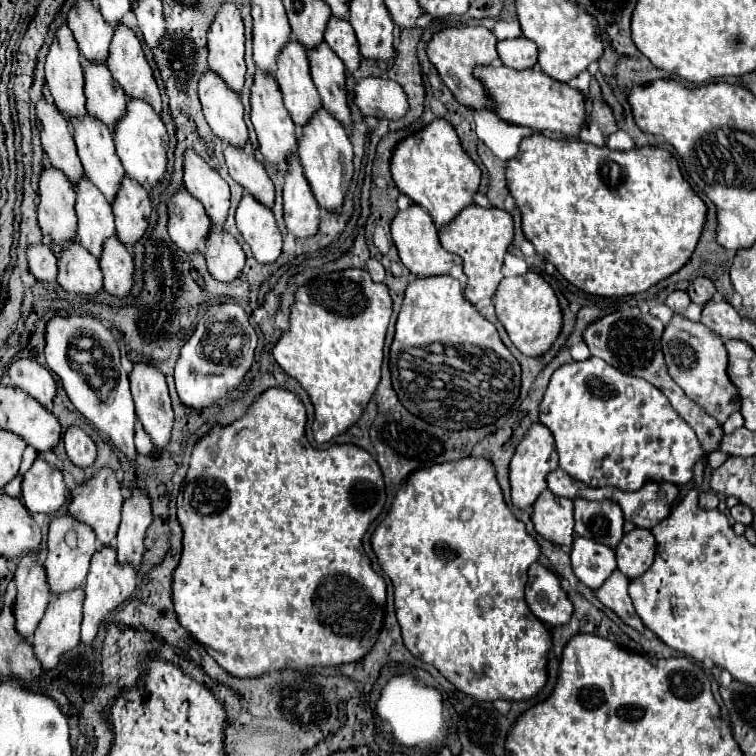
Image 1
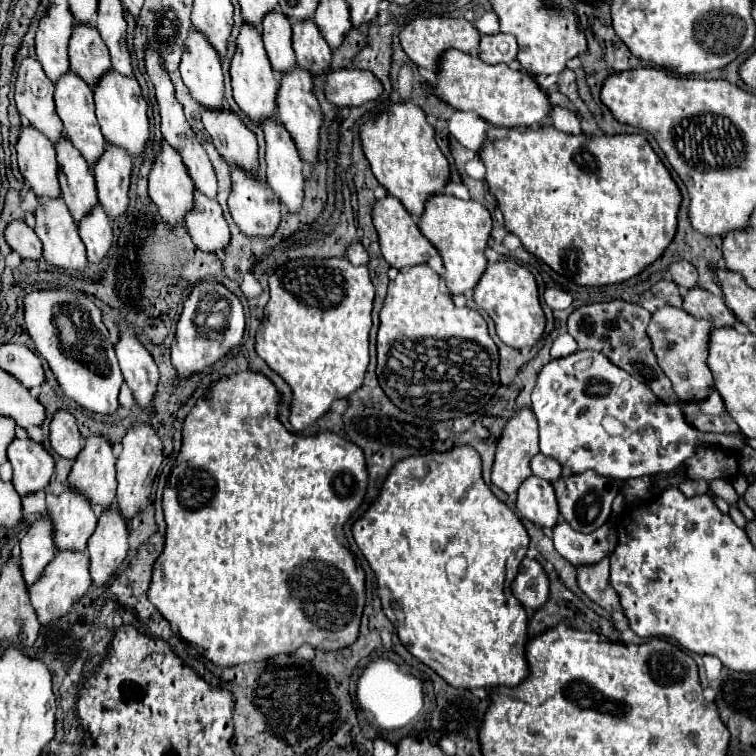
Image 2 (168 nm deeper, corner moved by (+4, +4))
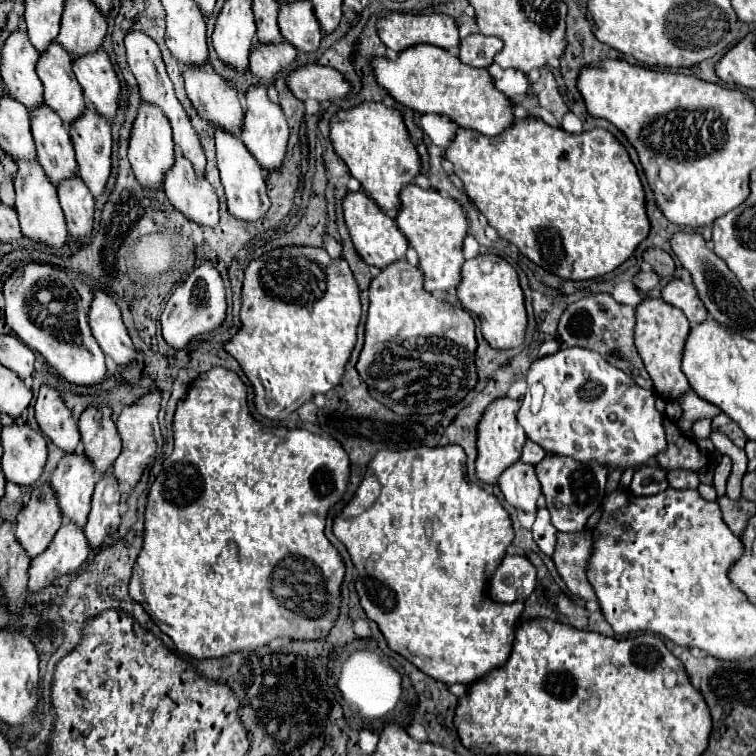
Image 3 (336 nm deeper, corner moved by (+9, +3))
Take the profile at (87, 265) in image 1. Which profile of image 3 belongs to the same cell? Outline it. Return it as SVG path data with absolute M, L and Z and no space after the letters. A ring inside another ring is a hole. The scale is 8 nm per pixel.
M18 162L18 176L14 180L14 188L16 188L16 212L18 212L22 234L32 244L50 246L56 250L64 248L68 238L64 210L60 208L58 194L50 184L50 180L46 178L42 166L38 162Z

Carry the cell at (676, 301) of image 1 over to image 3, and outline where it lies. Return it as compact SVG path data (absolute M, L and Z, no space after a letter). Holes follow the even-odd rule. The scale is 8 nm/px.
M644 266L642 272L634 278L634 284L636 284L636 288L638 288L640 292L648 294L652 288L656 288L656 286L660 284L660 278L658 278L658 274L656 274L650 266Z

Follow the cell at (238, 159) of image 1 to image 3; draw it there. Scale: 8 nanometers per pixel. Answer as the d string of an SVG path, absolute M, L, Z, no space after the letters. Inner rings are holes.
M212 68L184 70L186 94L194 104L196 112L210 122L220 126L234 136L240 136L244 122L244 106L234 86L222 80Z

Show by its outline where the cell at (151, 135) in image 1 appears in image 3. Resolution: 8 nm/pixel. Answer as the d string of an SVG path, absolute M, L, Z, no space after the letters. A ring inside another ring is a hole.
M104 50L86 58L74 60L74 74L84 88L84 98L90 108L106 120L114 120L120 110L120 78L114 72L110 56Z

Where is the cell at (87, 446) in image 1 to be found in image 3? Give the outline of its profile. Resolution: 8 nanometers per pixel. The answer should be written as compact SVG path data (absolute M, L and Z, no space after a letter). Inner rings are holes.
M42 386L36 400L36 420L40 430L66 454L74 452L80 444L78 426L72 418L72 412L62 402L60 394L54 388Z

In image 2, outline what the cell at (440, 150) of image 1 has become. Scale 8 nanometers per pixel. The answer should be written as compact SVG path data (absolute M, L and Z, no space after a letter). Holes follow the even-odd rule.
M411 101L391 103L387 111L375 119L367 119L359 127L359 139L375 179L389 195L403 203L413 219L419 219L425 201L431 195L441 193L449 181L449 163L435 143L435 131L427 123L423 109Z

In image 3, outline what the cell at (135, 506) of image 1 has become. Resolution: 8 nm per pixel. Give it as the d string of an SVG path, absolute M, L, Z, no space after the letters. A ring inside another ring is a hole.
M152 392L148 396L144 396L138 404L128 406L120 412L120 416L116 418L116 428L118 434L122 438L122 454L118 456L116 464L114 464L114 476L118 482L126 482L128 486L136 486L148 466L148 462L152 460L152 454L156 454L158 450L158 442L156 438L160 436L160 426L158 426L158 410L160 410L160 392Z

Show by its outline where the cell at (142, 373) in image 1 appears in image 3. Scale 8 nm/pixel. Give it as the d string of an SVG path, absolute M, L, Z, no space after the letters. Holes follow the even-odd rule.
M102 290L94 292L94 302L90 308L90 326L104 354L110 356L120 368L126 368L136 360L138 352L126 332L120 308Z

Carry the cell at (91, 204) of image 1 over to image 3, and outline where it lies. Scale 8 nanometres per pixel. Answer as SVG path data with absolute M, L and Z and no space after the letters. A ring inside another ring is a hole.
M46 104L34 110L32 130L38 150L38 162L46 170L46 176L58 188L64 180L78 176L78 162L72 146L72 138L62 120Z

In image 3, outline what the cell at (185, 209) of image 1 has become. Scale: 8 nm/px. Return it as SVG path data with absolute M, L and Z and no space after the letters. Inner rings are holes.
M146 102L140 104L138 118L134 122L134 130L130 136L130 148L128 148L128 160L132 164L132 170L136 174L138 184L152 192L154 188L164 186L166 172L172 170L174 166L174 142L172 142L172 128L170 122L166 122L166 116L156 108Z

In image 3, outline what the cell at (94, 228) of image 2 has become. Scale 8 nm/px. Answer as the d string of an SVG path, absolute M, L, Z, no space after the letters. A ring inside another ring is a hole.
M80 178L66 180L58 188L58 198L66 214L68 232L76 240L90 236L94 226L94 196L90 194L90 190L86 190L86 184Z

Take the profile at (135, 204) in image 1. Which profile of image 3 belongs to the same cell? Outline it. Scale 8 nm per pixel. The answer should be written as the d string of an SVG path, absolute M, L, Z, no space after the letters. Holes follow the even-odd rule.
M84 110L82 118L70 128L70 136L76 150L78 172L92 196L98 198L112 172L112 130L106 118Z

